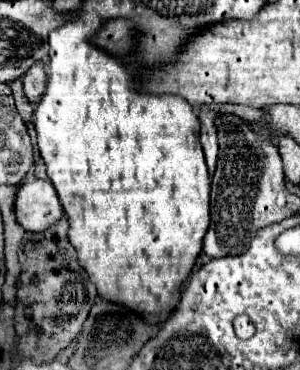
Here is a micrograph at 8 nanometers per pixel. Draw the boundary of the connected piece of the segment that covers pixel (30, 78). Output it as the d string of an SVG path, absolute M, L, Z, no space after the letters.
M36 61L22 77L22 85L24 85L24 95L36 103L40 93L42 93L42 87L44 87L44 81L46 81L46 73L44 73L44 63L42 61Z

